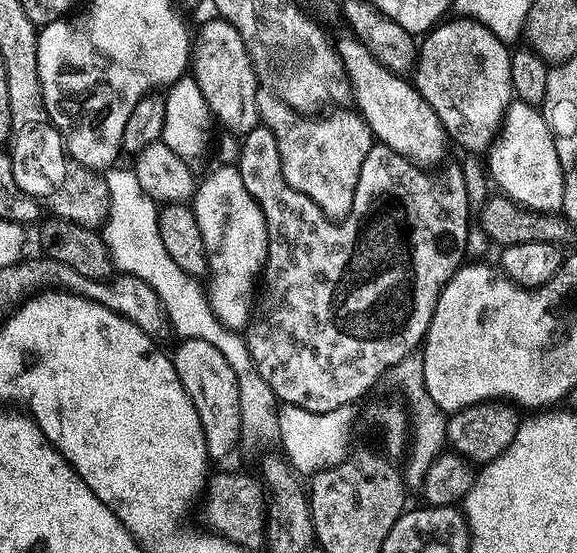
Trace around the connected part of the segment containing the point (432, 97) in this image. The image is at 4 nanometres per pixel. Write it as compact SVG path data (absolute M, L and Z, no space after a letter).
M459 17L451 19L435 26L421 40L412 71L412 84L436 111L451 142L458 143L466 149L465 152L474 155L493 144L513 98L511 50L478 21Z

